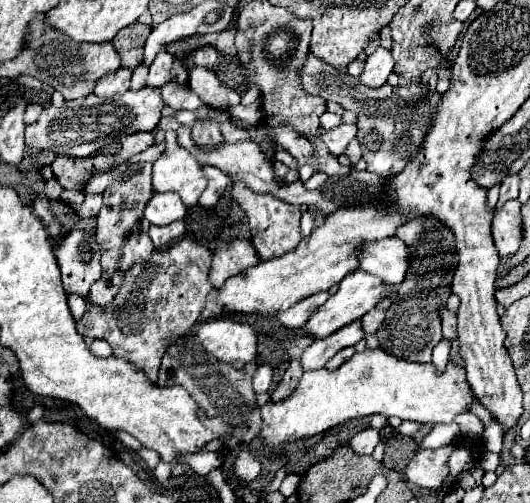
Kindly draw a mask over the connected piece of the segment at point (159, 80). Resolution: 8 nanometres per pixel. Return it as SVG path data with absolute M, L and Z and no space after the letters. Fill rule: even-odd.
M160 51L156 55L156 59L150 65L150 73L146 77L146 85L148 87L162 87L170 81L170 71L172 71L172 63L174 57L168 51Z

